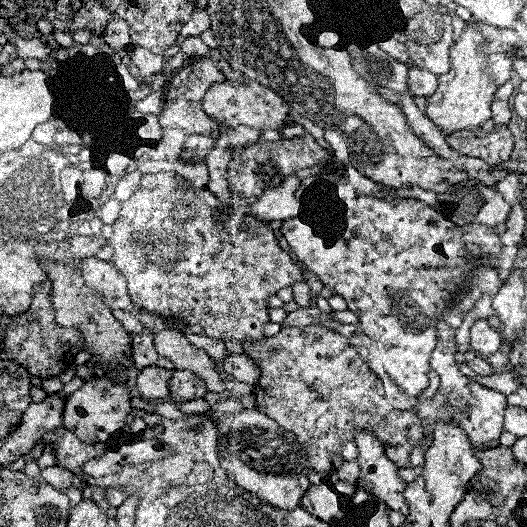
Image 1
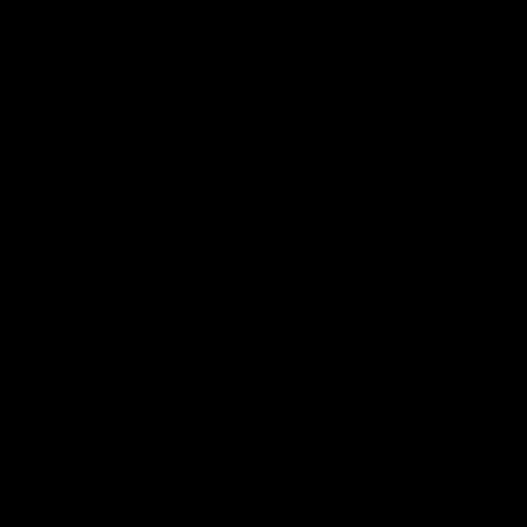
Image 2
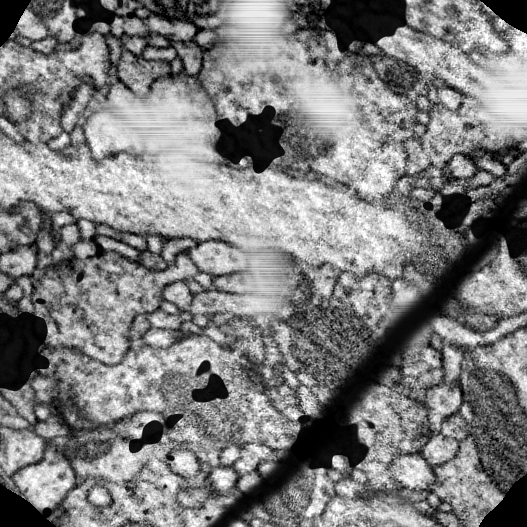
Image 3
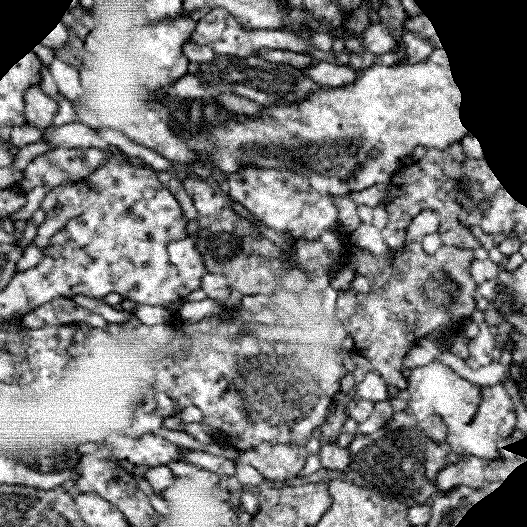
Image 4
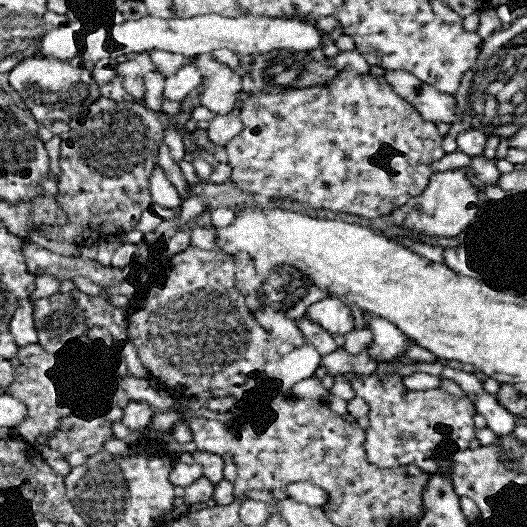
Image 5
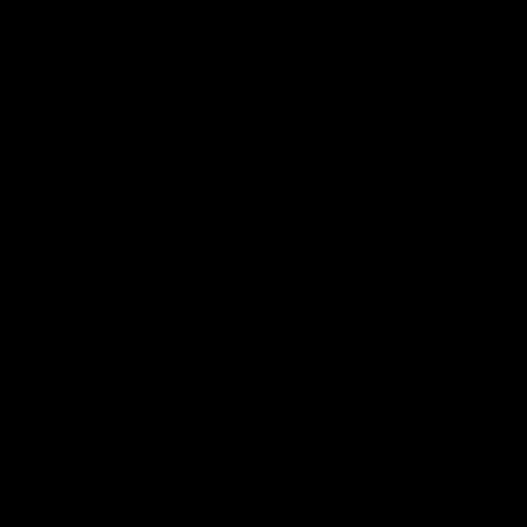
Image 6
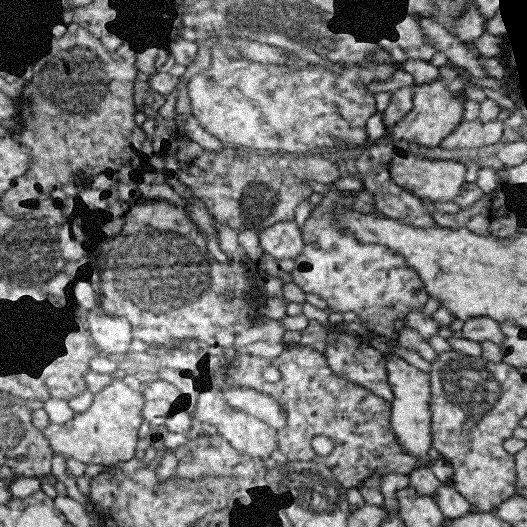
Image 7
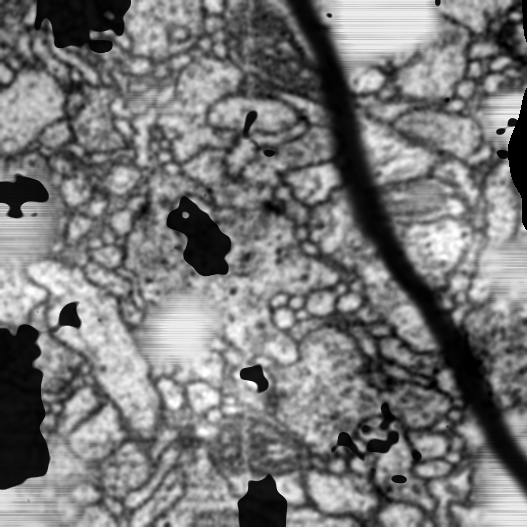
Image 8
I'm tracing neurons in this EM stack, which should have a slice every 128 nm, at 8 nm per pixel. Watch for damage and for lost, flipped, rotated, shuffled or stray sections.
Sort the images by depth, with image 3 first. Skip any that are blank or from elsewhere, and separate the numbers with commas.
3, 5, 7, 4, 1, 8

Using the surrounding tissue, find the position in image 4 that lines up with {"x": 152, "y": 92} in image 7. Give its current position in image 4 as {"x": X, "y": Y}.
{"x": 371, "y": 245}

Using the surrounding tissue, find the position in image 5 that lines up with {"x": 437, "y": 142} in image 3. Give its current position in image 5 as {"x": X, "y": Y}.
{"x": 216, "y": 105}

